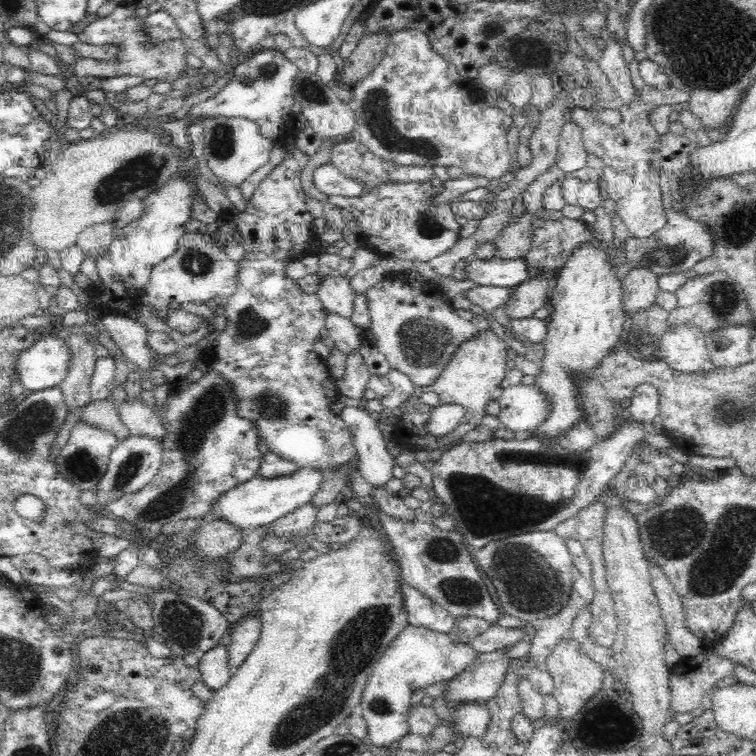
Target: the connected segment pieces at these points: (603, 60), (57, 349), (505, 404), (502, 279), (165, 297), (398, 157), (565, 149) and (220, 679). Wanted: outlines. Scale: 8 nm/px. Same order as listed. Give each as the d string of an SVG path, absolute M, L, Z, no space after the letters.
M609 40L597 62L603 70L604 80L613 87L617 98L622 100L623 104L630 104L636 99L629 65L623 58L622 45L618 41Z
M55 335L36 340L17 360L17 372L26 394L59 386L69 369L71 352L67 341Z
M508 386L504 389L497 416L500 425L512 432L532 433L549 413L550 401L536 386Z
M496 256L488 261L468 262L466 275L467 280L480 286L510 287L512 290L530 279L524 259L504 260Z
M186 232L179 238L176 253L151 270L151 278L141 301L159 318L167 318L173 312L171 305L179 306L182 302L200 304L212 298L224 302L237 290L238 272L239 262L229 260L208 234Z
M417 28L402 30L390 36L390 41L384 53L382 61L371 70L368 76L351 87L352 98L349 105L357 116L354 134L370 152L373 152L376 156L384 160L402 166L457 166L464 171L464 174L484 177L487 181L491 181L493 178L500 178L500 176L504 176L504 174L509 172L512 164L512 154L510 154L510 150L508 149L506 133L510 130L510 126L512 126L514 122L514 119L512 119L513 116L509 116L502 108L497 107L485 91L480 91L477 88L474 80L466 80L458 72L455 65L442 59L437 52L434 52L434 50L431 49L429 38Z
M568 120L564 124L559 141L556 164L568 176L586 166L589 152L585 147L581 128Z
M221 642L200 655L199 669L204 684L213 691L222 688L233 674L230 671L227 642Z

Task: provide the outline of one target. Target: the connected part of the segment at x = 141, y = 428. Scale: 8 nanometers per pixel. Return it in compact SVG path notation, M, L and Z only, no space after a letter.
M126 398L118 407L118 412L131 434L147 436L163 442L166 429L162 425L162 420L151 412L151 409L142 402L142 398L138 401L130 401L129 398Z

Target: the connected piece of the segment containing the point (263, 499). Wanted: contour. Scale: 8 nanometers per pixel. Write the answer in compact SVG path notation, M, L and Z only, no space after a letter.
M299 467L290 476L262 478L254 475L244 484L239 484L221 494L220 498L214 502L211 512L206 515L206 518L211 520L219 518L224 522L229 522L237 526L246 535L251 532L250 530L256 530L260 526L272 524L272 522L282 518L285 514L311 502L312 497L321 487L325 474L326 470Z

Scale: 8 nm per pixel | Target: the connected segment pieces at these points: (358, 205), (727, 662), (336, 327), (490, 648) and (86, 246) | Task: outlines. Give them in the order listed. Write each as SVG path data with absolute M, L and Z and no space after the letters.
M386 182L376 186L371 191L360 196L329 196L329 201L338 208L345 208L351 212L361 229L362 245L377 252L379 255L397 258L412 263L427 262L448 253L459 240L462 225L456 221L451 211L451 205L432 206L431 198L436 193L430 182Z
M704 650L696 657L682 657L671 669L669 676L669 685L671 688L671 701L670 708L672 710L673 718L668 717L666 728L664 728L664 739L670 741L675 737L677 725L674 717L677 713L684 714L685 712L691 713L695 708L700 707L702 696L706 692L712 692L713 686L718 680L723 679L725 676L733 674L733 668L739 662L734 662L729 658L724 658L714 654L710 650Z
M334 313L325 318L324 334L334 340L335 346L342 354L352 354L365 342L363 336L353 326L352 319L340 317Z
M489 626L482 634L474 636L469 645L479 653L490 653L506 646L516 646L526 634L522 626L518 628L504 628L504 626Z
M110 221L89 226L79 234L76 246L84 257L97 260L112 243L115 228L114 223Z

